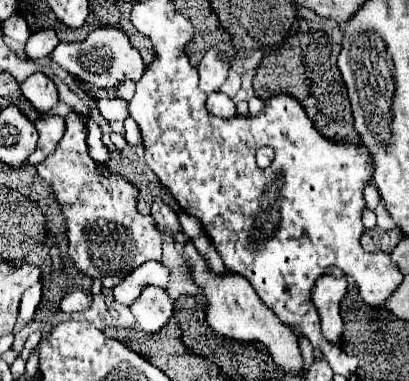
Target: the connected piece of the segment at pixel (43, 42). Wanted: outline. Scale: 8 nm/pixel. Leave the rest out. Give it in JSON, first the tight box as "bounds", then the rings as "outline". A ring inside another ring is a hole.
{"bounds":[26,29,58,59],"outline":[[[42,29],[30,35],[30,39],[26,41],[26,55],[28,59],[40,59],[40,57],[48,57],[56,45],[58,45],[58,37],[54,33],[54,29]]]}

